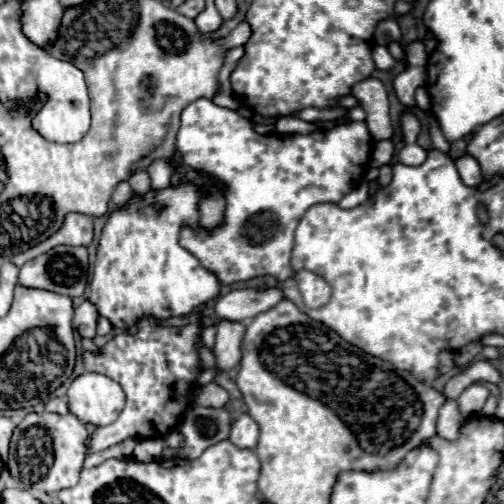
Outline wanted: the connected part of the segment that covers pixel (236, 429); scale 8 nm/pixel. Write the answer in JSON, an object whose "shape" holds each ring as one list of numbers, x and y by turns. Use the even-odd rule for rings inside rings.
{"shape":[[242,413,242,415,232,423,230,441,236,443,238,447,254,449,254,447,256,447,256,441,258,441,258,423,256,423,248,413]]}

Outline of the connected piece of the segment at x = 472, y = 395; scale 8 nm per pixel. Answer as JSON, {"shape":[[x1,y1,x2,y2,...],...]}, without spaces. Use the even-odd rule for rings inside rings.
{"shape":[[472,385,468,387,462,397,460,397,460,411,464,417,468,415,474,415,474,413,480,413,480,407,484,407,486,399,488,399,488,389,484,385]]}

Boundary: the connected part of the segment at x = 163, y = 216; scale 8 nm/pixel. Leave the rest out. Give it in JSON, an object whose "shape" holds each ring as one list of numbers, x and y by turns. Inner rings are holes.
{"shape":[[180,179,178,185,166,189,150,189,144,195,132,193,128,203,108,215,98,241,88,299,112,327,126,331,144,317,158,321,182,317,218,297,220,281,216,275,204,271,200,261,178,243,182,227,198,229,198,203,208,193,198,183]]}

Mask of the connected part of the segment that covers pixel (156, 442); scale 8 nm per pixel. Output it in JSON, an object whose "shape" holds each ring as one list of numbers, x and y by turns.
{"shape":[[154,437,154,439,140,439,136,449,134,449,134,459,136,461,142,461,142,463,150,463,150,461,156,461,160,457,164,449,164,441,160,437]]}

